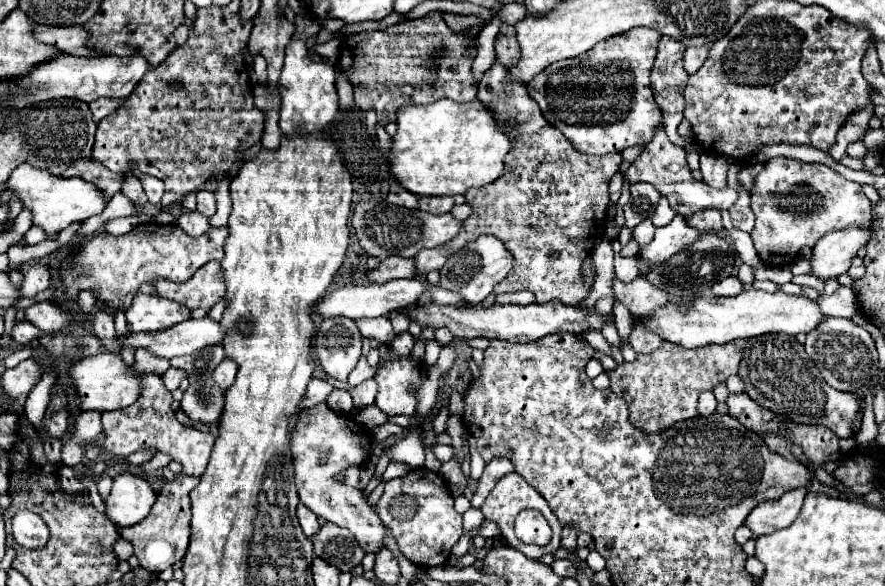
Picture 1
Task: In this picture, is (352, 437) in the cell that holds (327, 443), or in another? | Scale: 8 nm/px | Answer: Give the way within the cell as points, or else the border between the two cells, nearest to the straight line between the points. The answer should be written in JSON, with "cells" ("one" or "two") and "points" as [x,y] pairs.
{"cells":"one","points":[[340,441]]}

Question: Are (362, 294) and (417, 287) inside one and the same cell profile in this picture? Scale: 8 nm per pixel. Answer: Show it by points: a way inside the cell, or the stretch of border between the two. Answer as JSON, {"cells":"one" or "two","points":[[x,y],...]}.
{"cells":"one","points":[[386,290]]}

